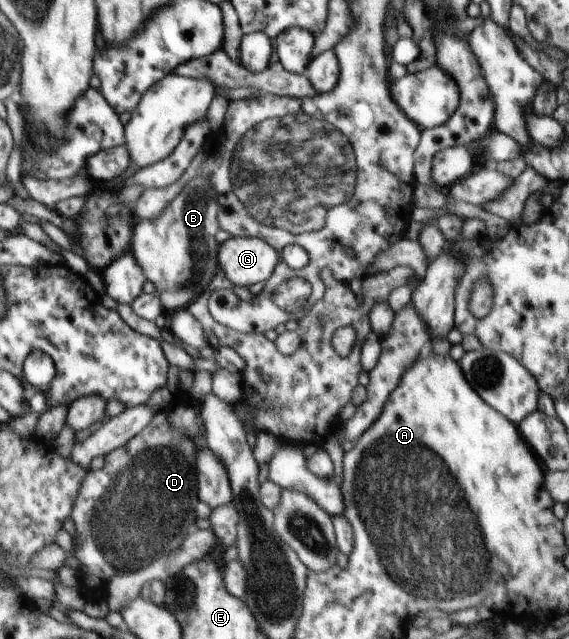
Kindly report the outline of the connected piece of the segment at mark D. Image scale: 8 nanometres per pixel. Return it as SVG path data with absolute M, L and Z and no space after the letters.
M157 411L154 419L142 430L136 437L129 439L125 445L114 449L104 457L104 465L98 469L90 469L87 471L85 480L82 481L81 489L78 489L76 504L73 506L72 519L75 523L77 537L74 538L76 546L74 547L74 555L80 562L80 571L86 576L82 583L90 588L98 588L105 585L107 581L115 577L118 573L133 573L140 569L146 569L148 565L164 555L168 555L171 551L182 545L182 541L189 534L188 527L194 523L194 505L199 502L198 487L196 479L196 451L198 451L199 442L194 437L186 437L182 431L174 429L168 423L168 412Z

